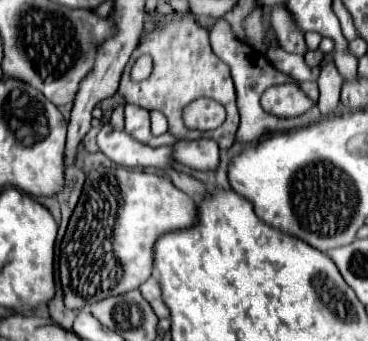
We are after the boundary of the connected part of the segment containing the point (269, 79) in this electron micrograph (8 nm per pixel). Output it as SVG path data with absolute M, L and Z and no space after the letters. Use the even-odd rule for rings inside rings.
M218 19L216 21L216 27L212 27L210 31L210 45L214 49L214 53L230 67L230 73L232 73L232 81L236 85L236 95L238 95L238 111L240 111L240 127L238 127L238 133L236 133L236 139L240 143L252 143L256 139L260 139L262 135L268 135L268 133L278 133L278 131L290 131L290 129L296 129L296 127L306 127L308 123L316 123L320 121L320 111L318 107L310 109L308 113L300 115L300 117L294 117L294 119L280 119L280 117L274 117L274 115L268 115L262 107L260 107L260 97L264 93L264 89L272 87L272 85L278 85L278 83L288 83L292 77L290 75L284 75L282 71L278 71L262 53L258 53L256 49L252 49L250 45L238 41L238 37L232 33L232 27L228 21L224 19Z

